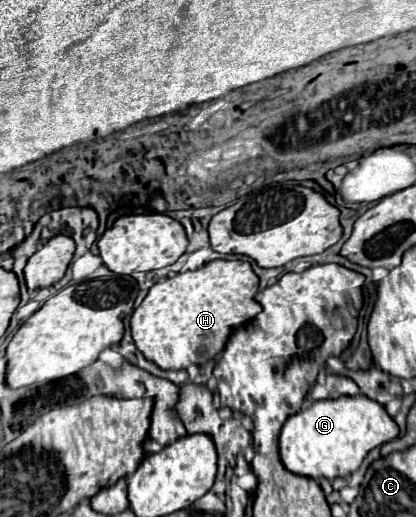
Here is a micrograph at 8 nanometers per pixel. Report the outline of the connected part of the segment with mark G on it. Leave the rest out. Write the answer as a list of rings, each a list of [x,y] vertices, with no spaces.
[[[364,394],[320,400],[286,420],[280,432],[280,456],[284,466],[298,476],[308,476],[314,480],[334,480],[338,476],[346,478],[360,468],[372,448],[394,440],[398,432],[396,422],[388,416],[384,406]]]

